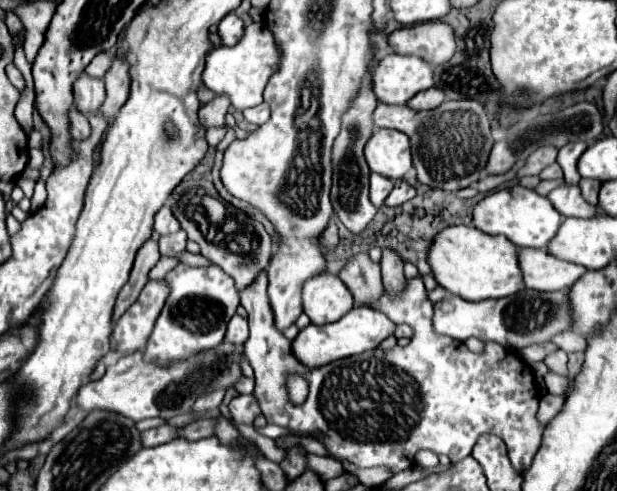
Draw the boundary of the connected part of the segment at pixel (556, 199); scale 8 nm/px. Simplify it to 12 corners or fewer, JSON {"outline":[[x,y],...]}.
{"outline":[[563,182],[547,196],[563,216],[591,218],[587,204],[577,184]]}

